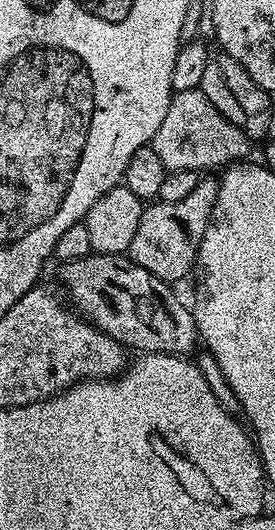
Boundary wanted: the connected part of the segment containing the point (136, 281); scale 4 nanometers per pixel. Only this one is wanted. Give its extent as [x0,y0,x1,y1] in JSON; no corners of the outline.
[60,252,198,355]

